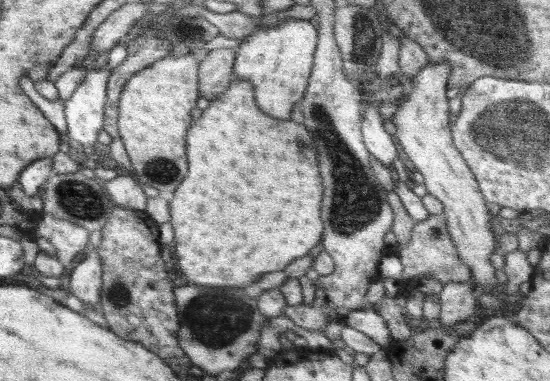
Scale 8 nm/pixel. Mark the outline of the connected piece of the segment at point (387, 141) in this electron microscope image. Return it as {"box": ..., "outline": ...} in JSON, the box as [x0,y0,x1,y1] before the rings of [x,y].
{"box":[361,100,398,168],"outline":[[[367,100],[361,127],[362,139],[371,156],[390,168],[398,157],[398,150],[392,136],[384,128],[384,119],[379,113],[380,106],[381,103]]]}

